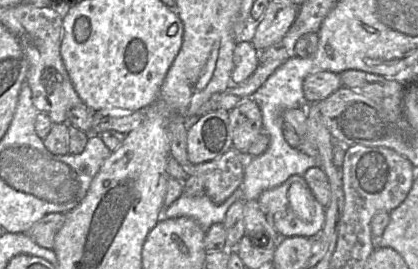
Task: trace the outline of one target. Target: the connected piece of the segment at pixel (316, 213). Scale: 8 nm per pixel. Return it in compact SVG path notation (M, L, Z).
M292 175L281 185L263 191L258 198L258 203L267 221L281 237L316 237L324 225L325 207L316 200L300 175Z

